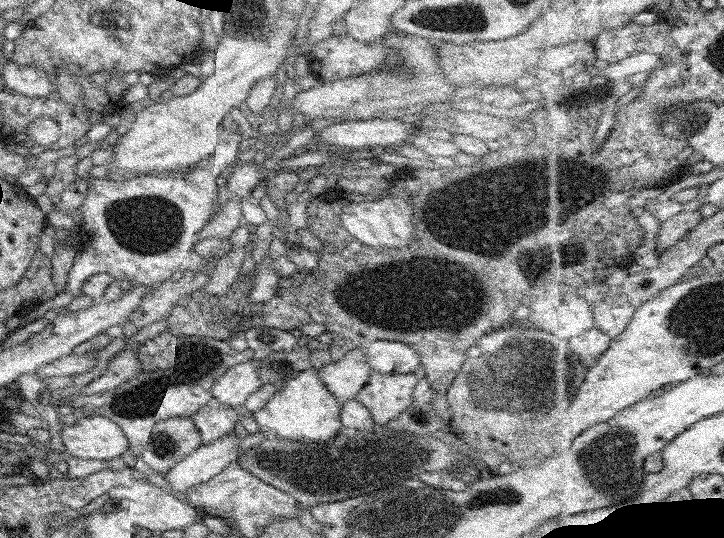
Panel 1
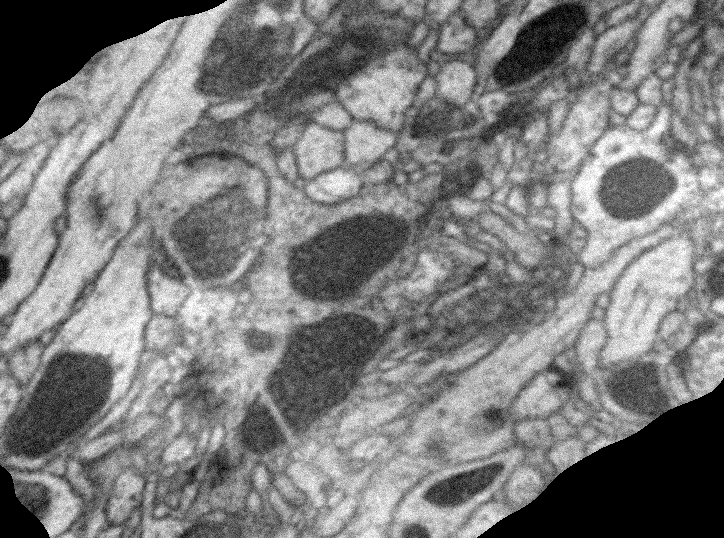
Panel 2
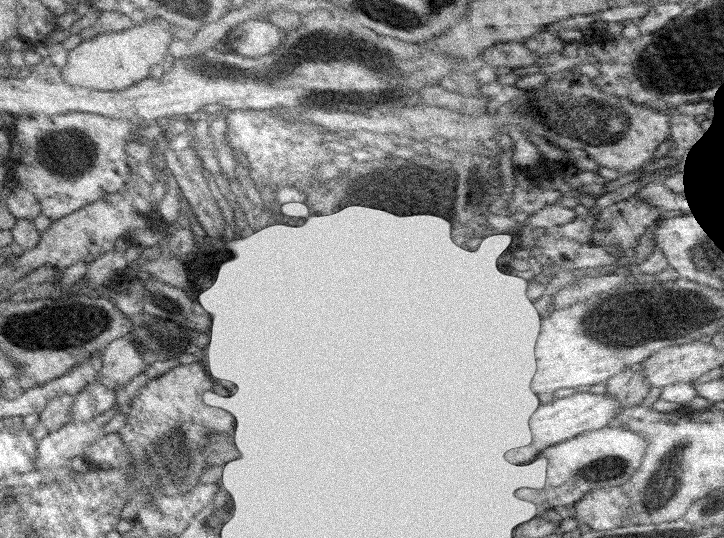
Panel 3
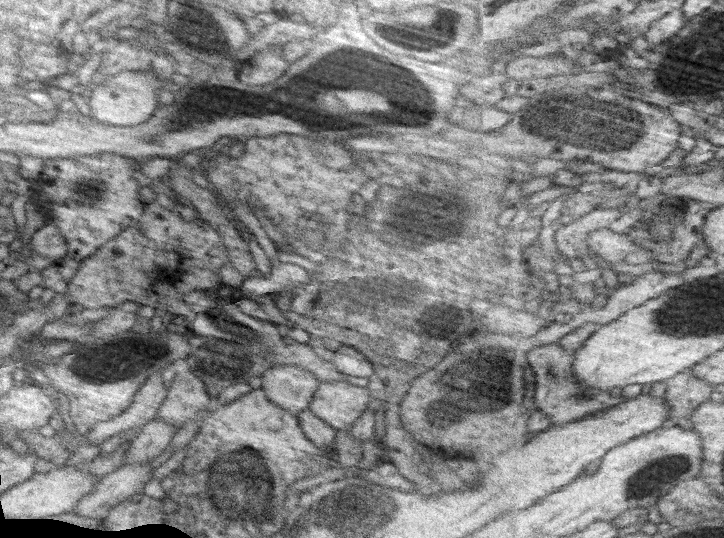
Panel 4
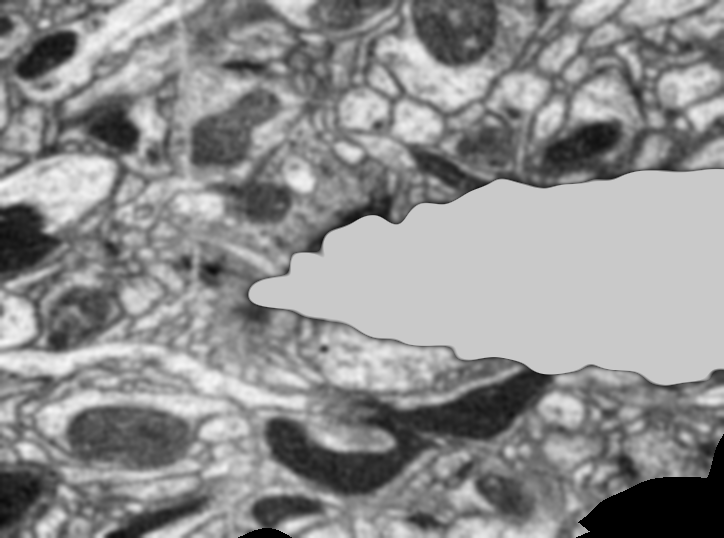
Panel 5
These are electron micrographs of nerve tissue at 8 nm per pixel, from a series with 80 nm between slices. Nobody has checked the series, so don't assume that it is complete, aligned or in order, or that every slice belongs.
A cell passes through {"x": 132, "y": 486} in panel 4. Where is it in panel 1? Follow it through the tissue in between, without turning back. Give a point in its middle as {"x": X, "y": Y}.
{"x": 207, "y": 461}

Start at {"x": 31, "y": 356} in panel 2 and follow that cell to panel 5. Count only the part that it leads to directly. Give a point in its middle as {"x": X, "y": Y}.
{"x": 23, "y": 133}

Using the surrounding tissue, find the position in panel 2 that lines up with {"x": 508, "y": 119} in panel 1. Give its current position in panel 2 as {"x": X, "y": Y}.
{"x": 364, "y": 428}

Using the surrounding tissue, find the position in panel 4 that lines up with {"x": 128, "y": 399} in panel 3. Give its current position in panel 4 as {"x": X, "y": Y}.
{"x": 196, "y": 424}

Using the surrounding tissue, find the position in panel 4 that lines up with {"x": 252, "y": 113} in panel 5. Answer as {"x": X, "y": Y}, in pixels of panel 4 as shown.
{"x": 450, "y": 410}

